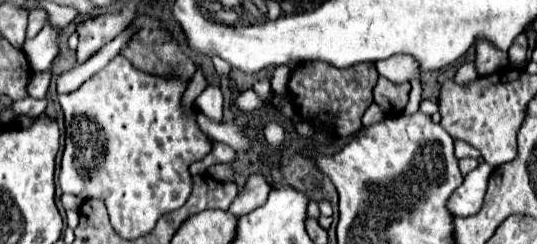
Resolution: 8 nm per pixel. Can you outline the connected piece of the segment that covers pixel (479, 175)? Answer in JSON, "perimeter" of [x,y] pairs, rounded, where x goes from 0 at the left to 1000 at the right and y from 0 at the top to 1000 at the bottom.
{"perimeter":[[[896,664],[881,705],[866,721],[862,754],[844,787],[844,811],[836,811],[836,861],[847,885],[881,885],[896,861],[914,705],[918,689]]]}

